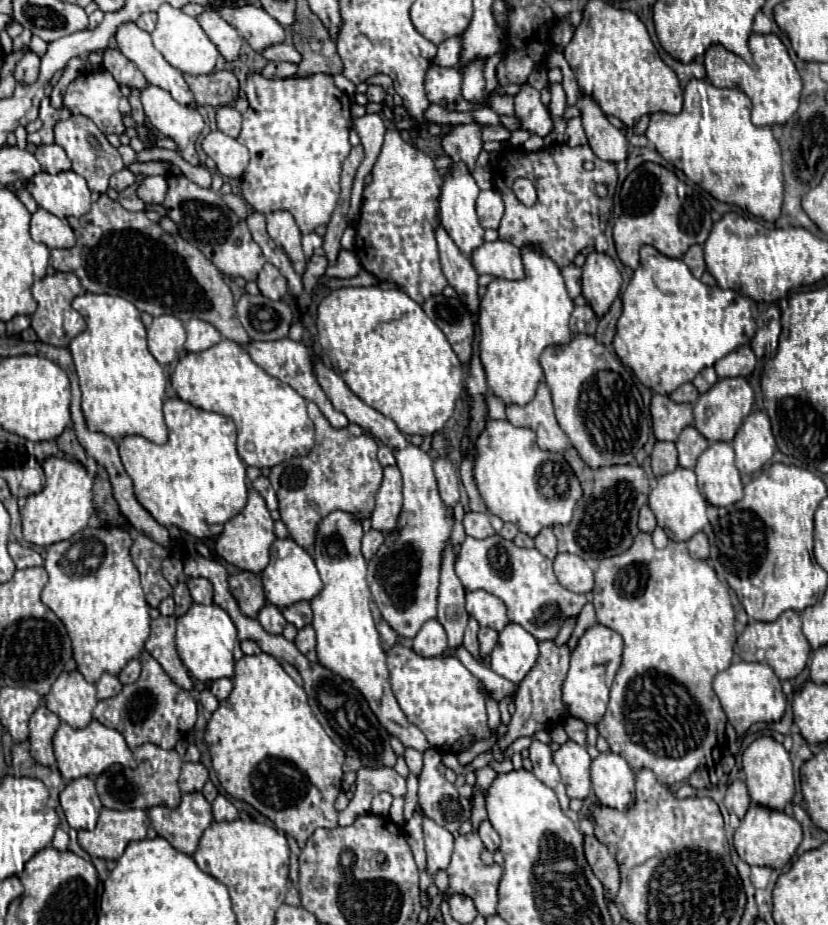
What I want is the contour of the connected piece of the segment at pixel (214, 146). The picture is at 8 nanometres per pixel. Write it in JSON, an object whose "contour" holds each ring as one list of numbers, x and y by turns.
{"contour":[[211,131,203,139,201,147,217,163,219,173,225,177,241,177,249,165,247,147,221,131]]}

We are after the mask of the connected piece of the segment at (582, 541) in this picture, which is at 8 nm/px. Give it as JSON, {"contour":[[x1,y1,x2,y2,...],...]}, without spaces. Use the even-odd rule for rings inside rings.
{"contour":[[575,447,565,451,565,459,575,471,583,487,583,497,577,501,573,519,569,525,555,525,553,531,559,541,559,551,575,553,583,559,607,559,627,551,637,537,637,513,647,503,649,479,641,465,611,465,591,469,579,457]]}

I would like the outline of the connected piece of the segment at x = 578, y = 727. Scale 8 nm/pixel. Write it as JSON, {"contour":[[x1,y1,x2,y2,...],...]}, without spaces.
{"contour":[[567,717,565,719,565,733,569,735,569,739,571,741,575,741,575,743,581,743,581,745,587,745,585,743,585,729,587,729,587,725,581,721,581,719,577,719,577,717]]}

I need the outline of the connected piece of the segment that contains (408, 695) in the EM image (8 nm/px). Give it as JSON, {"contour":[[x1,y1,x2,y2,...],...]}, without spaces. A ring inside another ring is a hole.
{"contour":[[397,645,387,651,387,669,399,707,435,749,461,753,473,743,491,737,481,681,457,657,421,657,411,647]]}

